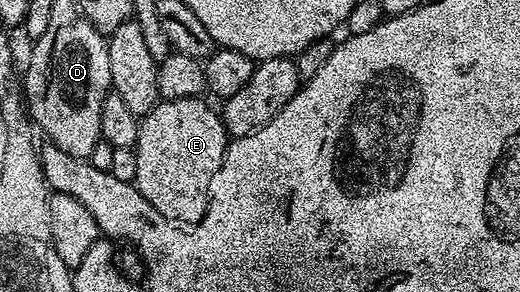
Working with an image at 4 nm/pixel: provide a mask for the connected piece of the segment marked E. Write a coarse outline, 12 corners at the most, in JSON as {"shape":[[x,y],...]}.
{"shape":[[201,98],[158,101],[137,127],[135,185],[196,224],[227,145]]}

